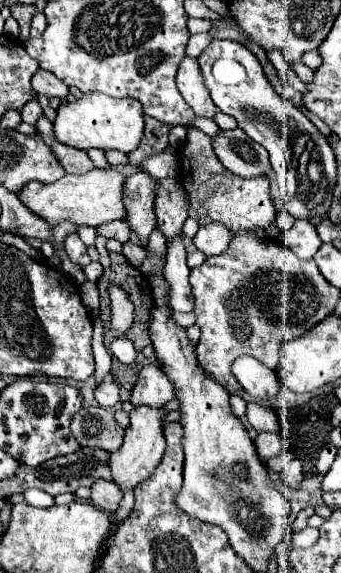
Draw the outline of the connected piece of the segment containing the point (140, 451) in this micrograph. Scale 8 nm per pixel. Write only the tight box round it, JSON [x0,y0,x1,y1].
[110,406,166,488]

